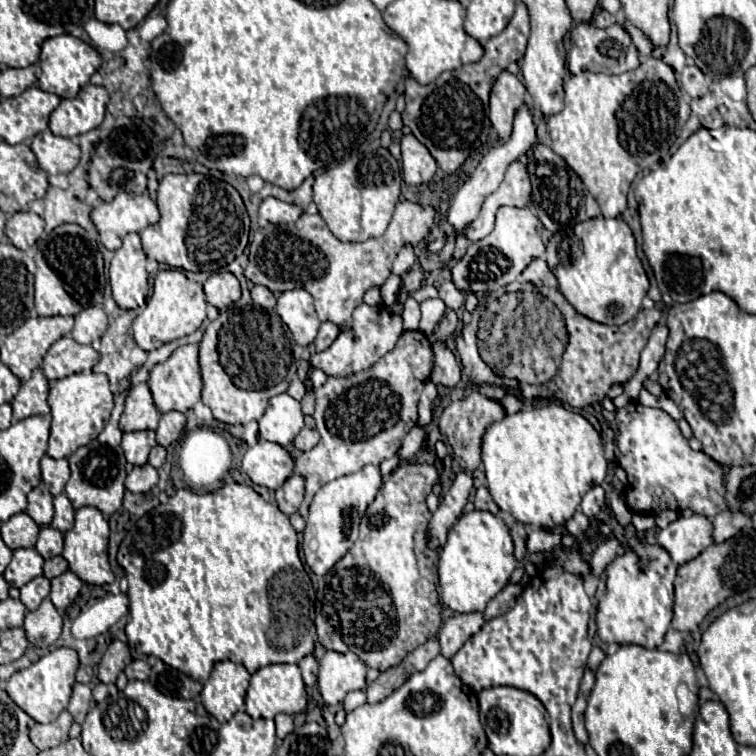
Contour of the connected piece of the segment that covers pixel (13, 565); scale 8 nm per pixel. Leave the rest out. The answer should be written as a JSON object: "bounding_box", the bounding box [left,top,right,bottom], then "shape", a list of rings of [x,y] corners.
{"bounding_box":[3,548,43,588],"shape":[[[19,548],[13,552],[13,558],[3,574],[3,578],[21,588],[29,580],[37,578],[43,574],[43,558],[33,550],[33,548]]]}

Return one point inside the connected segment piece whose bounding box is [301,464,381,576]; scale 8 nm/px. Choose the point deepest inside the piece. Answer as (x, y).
(332, 526)

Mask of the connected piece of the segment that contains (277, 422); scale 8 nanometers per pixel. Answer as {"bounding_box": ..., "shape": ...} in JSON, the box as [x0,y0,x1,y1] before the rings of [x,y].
{"bounding_box":[259,394,303,446],"shape":[[[277,394],[269,400],[269,406],[259,420],[259,434],[263,440],[289,446],[303,428],[301,404],[289,394]]]}

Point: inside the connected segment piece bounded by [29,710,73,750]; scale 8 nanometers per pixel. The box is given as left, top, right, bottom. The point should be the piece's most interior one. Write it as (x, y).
(44, 736)

